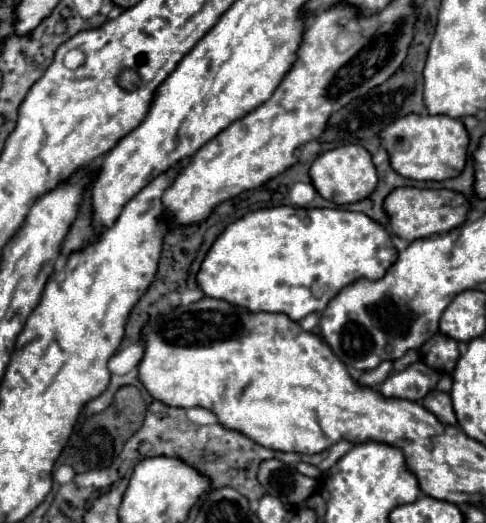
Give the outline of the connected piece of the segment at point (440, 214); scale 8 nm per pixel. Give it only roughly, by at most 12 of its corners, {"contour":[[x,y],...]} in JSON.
{"contour":[[398,187],[390,233],[412,243],[458,227],[468,201],[448,189]]}

